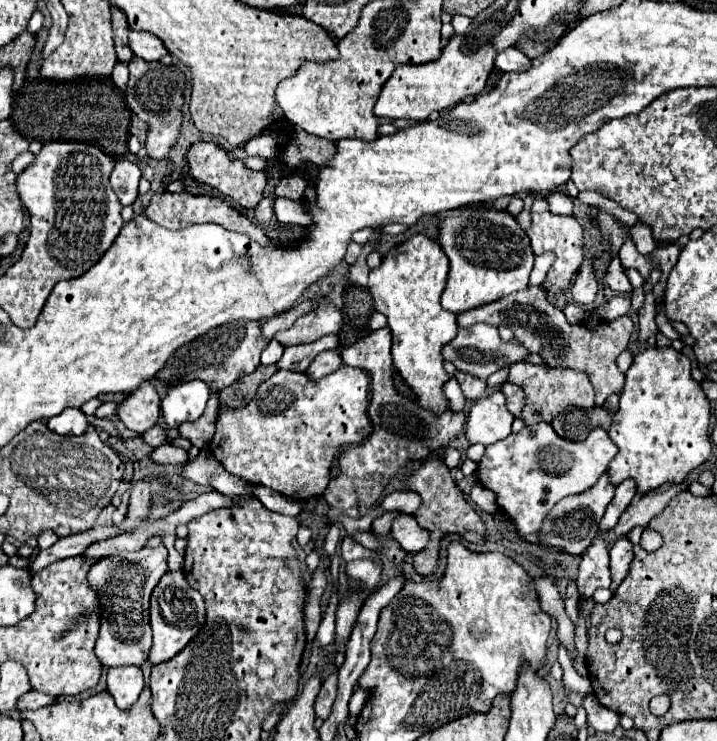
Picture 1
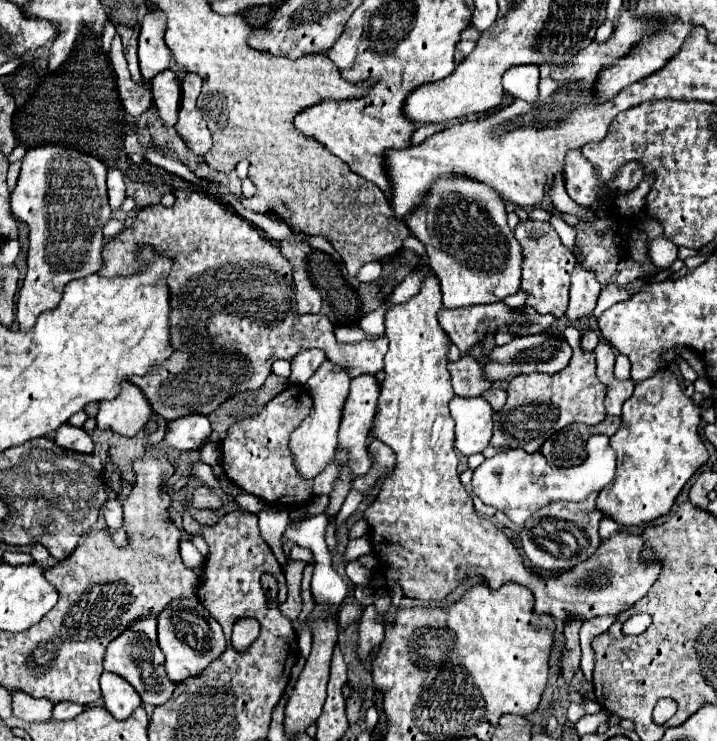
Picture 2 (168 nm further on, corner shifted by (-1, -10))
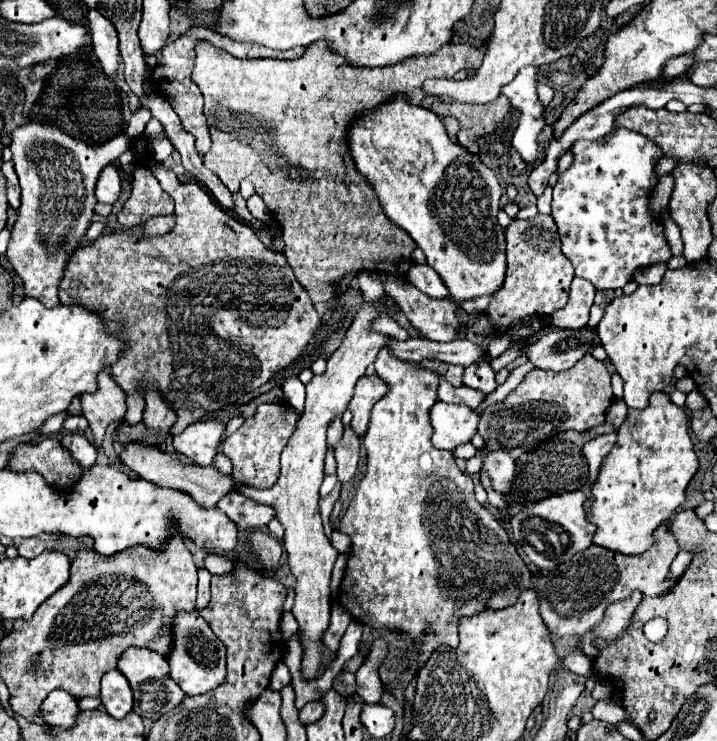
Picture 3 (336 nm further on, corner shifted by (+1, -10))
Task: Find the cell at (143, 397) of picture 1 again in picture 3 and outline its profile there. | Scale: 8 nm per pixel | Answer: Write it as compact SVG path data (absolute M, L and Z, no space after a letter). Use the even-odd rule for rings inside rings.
M102 370L98 374L98 390L92 394L82 394L80 402L82 414L94 435L92 444L96 450L100 450L108 426L120 422L126 414L126 392L112 380L106 370Z

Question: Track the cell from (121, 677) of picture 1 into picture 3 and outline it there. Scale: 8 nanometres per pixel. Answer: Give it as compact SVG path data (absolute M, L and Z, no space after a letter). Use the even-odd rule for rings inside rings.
M108 670L102 676L102 706L112 718L124 718L132 710L132 690L120 670Z

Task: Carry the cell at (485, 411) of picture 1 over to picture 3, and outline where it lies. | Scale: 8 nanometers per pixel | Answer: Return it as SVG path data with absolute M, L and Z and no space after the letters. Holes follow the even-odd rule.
M436 402L434 408L430 408L434 448L452 452L456 446L470 442L470 436L478 430L478 420L480 416L464 404Z

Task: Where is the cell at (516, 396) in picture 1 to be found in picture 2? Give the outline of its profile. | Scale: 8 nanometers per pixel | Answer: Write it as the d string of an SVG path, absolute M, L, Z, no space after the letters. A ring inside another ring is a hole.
M490 388L490 390L486 390L486 392L482 394L482 398L486 398L486 400L492 404L494 410L500 410L500 408L506 404L508 394L506 394L504 388Z

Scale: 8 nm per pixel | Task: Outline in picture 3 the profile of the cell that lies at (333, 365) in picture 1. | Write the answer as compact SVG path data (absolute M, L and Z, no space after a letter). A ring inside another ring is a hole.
M386 296L378 304L364 302L358 310L354 322L344 334L344 340L340 348L328 358L328 370L322 376L314 376L312 382L306 386L306 408L302 418L296 424L296 432L292 434L288 446L282 452L282 474L274 488L258 490L258 488L240 488L240 492L260 504L270 504L276 508L276 518L284 526L284 548L288 552L288 564L292 574L296 576L296 604L292 608L294 618L298 620L302 632L304 632L304 650L306 656L302 660L302 674L306 680L314 678L320 672L322 666L322 634L330 624L330 574L332 566L338 558L338 552L332 548L330 540L324 534L320 508L318 508L318 490L324 478L324 456L326 456L326 430L330 420L344 412L348 402L352 400L356 380L364 376L366 366L372 364L382 348L388 348L392 356L408 360L408 362L420 362L424 358L460 364L468 368L470 364L476 364L480 360L490 360L488 352L470 342L470 340L452 340L452 342L422 342L422 340L390 340L390 336L372 330L372 324L384 314L384 306L390 306L394 312L400 312L398 304Z

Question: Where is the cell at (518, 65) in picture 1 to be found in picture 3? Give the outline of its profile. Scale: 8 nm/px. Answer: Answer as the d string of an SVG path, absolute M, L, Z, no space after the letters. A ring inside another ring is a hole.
M526 66L516 78L502 88L502 94L518 110L518 126L512 136L512 148L522 156L526 164L534 164L538 158L538 136L544 128L544 106L536 96L536 80L540 68Z

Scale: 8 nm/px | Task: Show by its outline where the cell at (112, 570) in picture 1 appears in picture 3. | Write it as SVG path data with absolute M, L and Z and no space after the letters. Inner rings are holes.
M128 648L118 662L118 670L124 672L124 676L128 678L134 690L134 712L138 712L142 718L148 718L152 722L156 722L160 716L176 708L186 696L180 690L180 686L170 678L168 662L160 654L150 652L148 648Z

